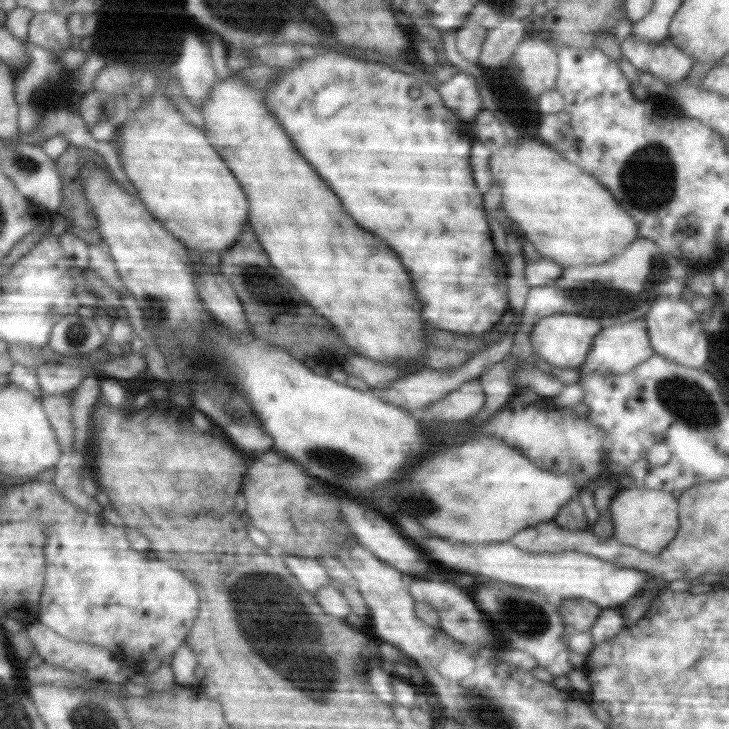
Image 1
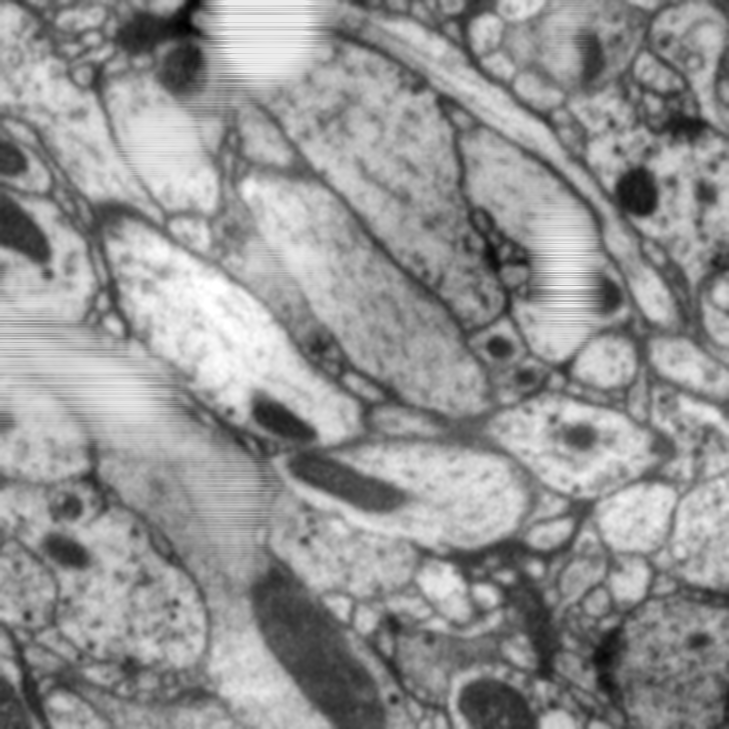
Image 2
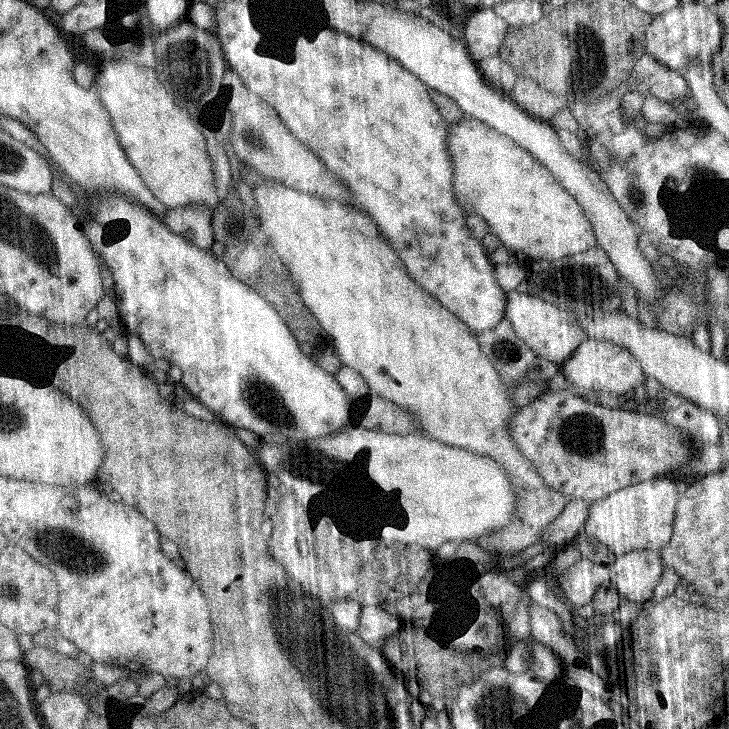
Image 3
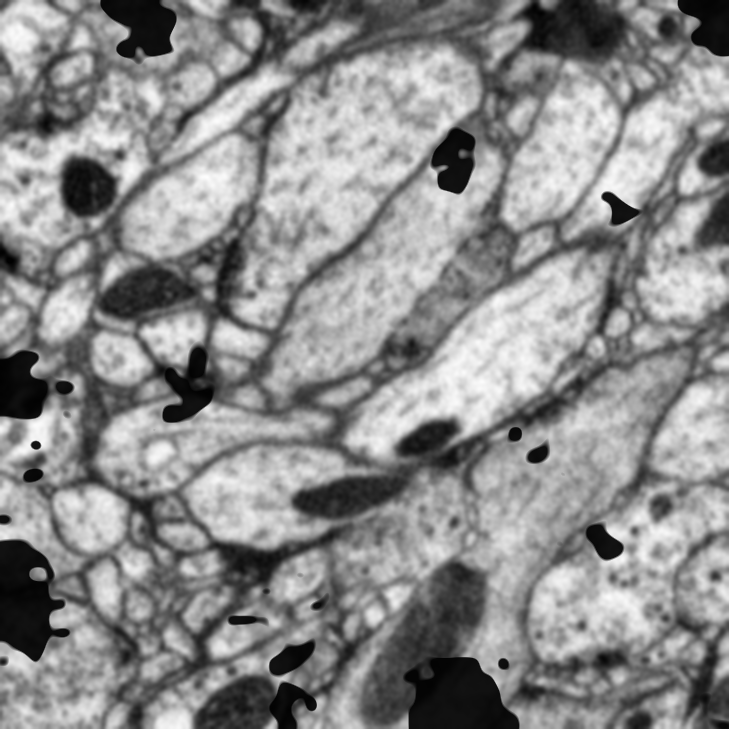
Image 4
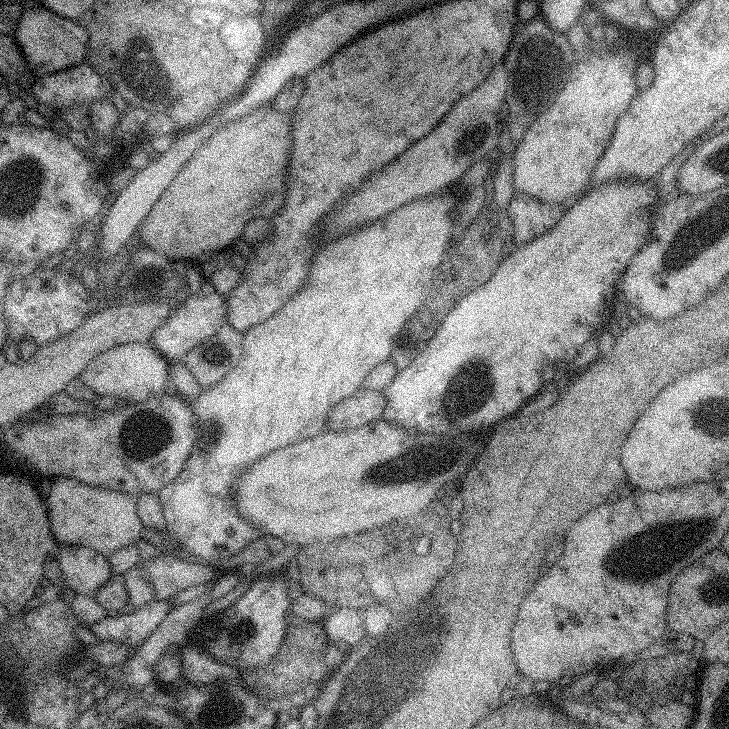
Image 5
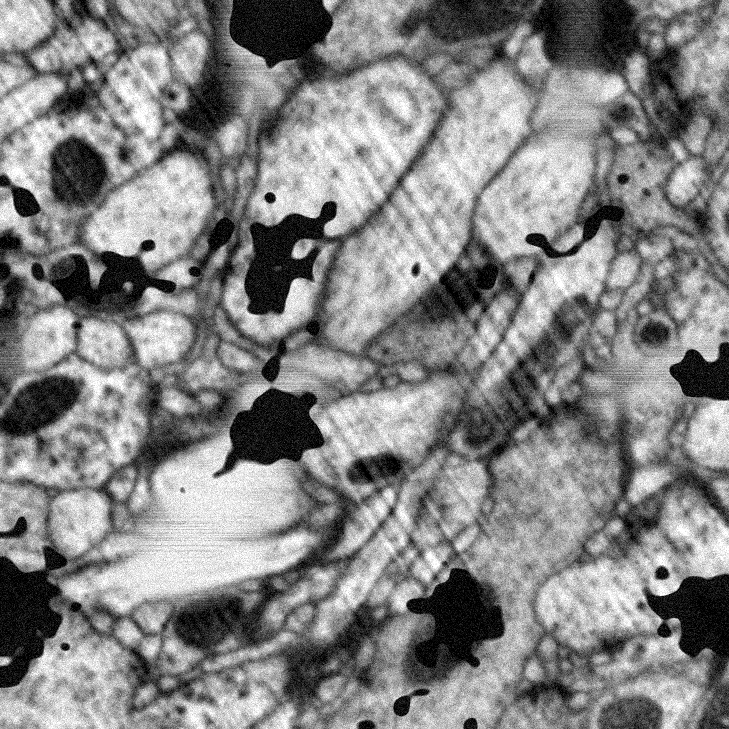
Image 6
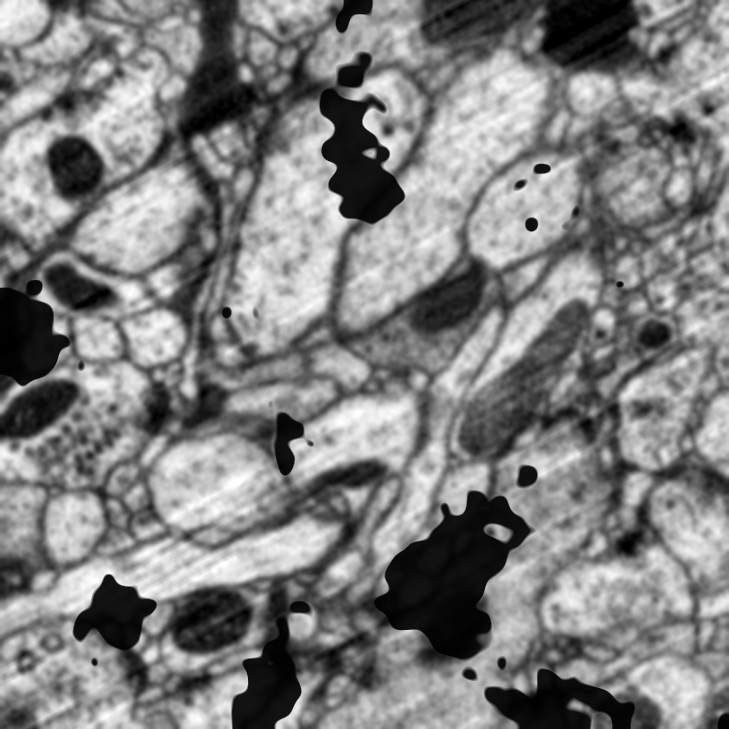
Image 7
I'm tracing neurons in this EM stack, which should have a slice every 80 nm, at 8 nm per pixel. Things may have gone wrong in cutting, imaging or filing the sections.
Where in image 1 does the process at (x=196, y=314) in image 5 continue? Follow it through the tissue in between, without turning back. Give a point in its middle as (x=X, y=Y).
(x=564, y=341)

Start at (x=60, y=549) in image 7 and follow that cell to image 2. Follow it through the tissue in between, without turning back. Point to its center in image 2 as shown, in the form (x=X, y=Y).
(x=637, y=520)

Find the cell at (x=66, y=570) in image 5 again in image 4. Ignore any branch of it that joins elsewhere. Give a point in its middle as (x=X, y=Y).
(x=102, y=577)

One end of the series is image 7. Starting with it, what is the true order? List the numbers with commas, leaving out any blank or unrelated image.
7, 6, 1, 4, 2, 3, 5

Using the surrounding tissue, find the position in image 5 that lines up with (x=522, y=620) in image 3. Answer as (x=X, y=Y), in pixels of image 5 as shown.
(x=206, y=620)

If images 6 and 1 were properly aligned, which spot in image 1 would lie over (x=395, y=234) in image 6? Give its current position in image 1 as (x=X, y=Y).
(x=333, y=234)

